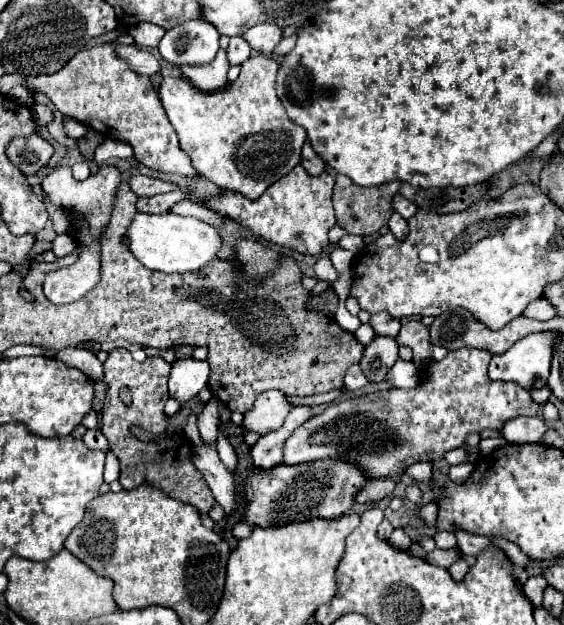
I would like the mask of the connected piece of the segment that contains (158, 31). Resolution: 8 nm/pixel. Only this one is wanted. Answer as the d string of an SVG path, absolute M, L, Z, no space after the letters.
M140 22L140 24L135 24L128 30L128 34L136 40L138 46L148 46L148 48L158 46L158 42L165 32L164 28L150 24L150 22Z

